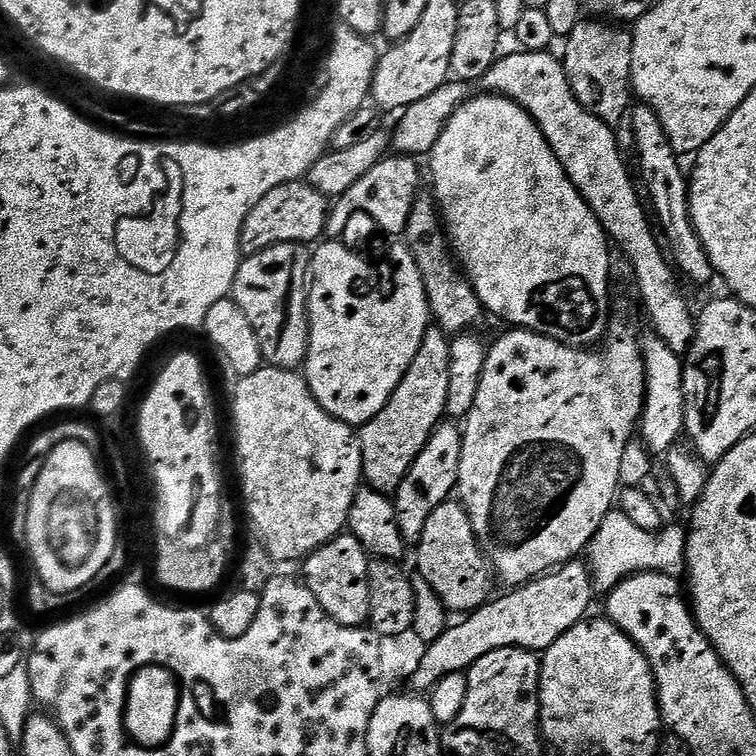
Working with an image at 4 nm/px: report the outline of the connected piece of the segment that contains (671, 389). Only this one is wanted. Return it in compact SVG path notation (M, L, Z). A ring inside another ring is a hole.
M655 334L649 335L642 344L644 354L644 412L640 416L638 436L652 452L667 454L677 447L676 439L684 436L684 366L681 357L670 346L666 346Z

